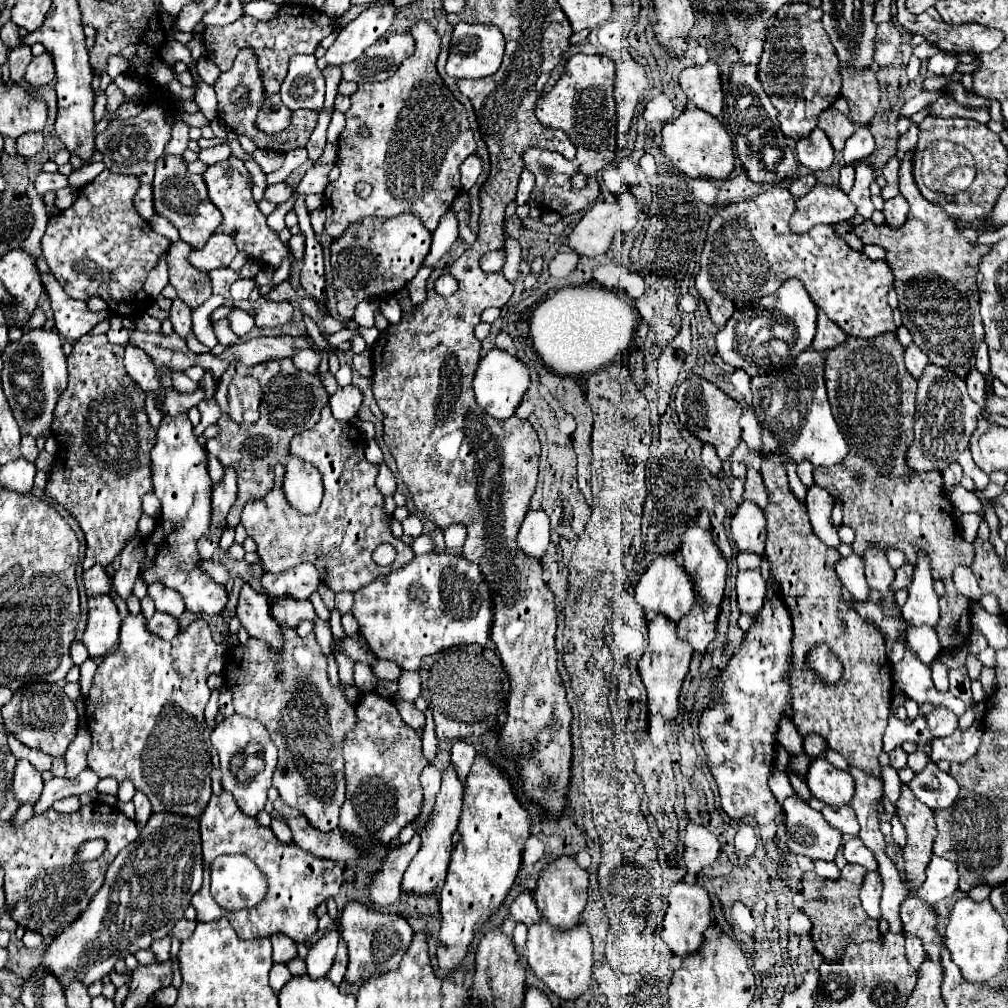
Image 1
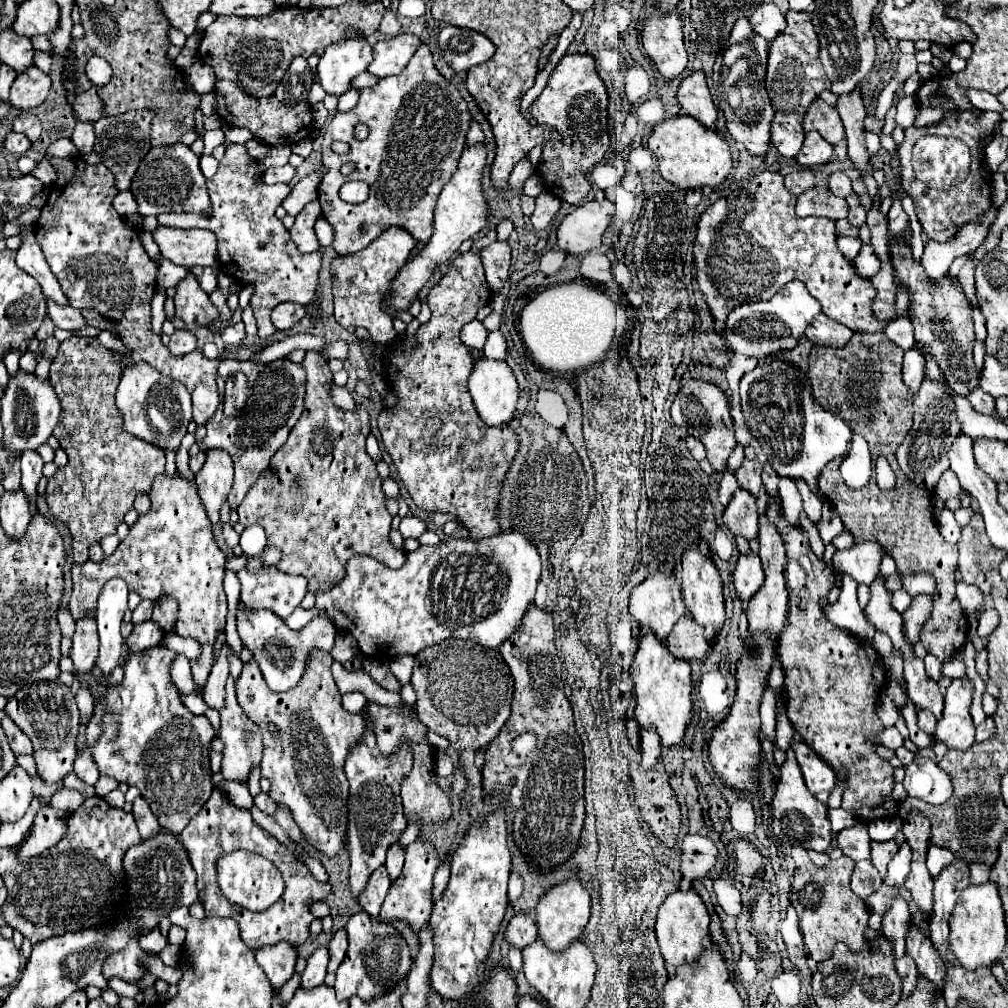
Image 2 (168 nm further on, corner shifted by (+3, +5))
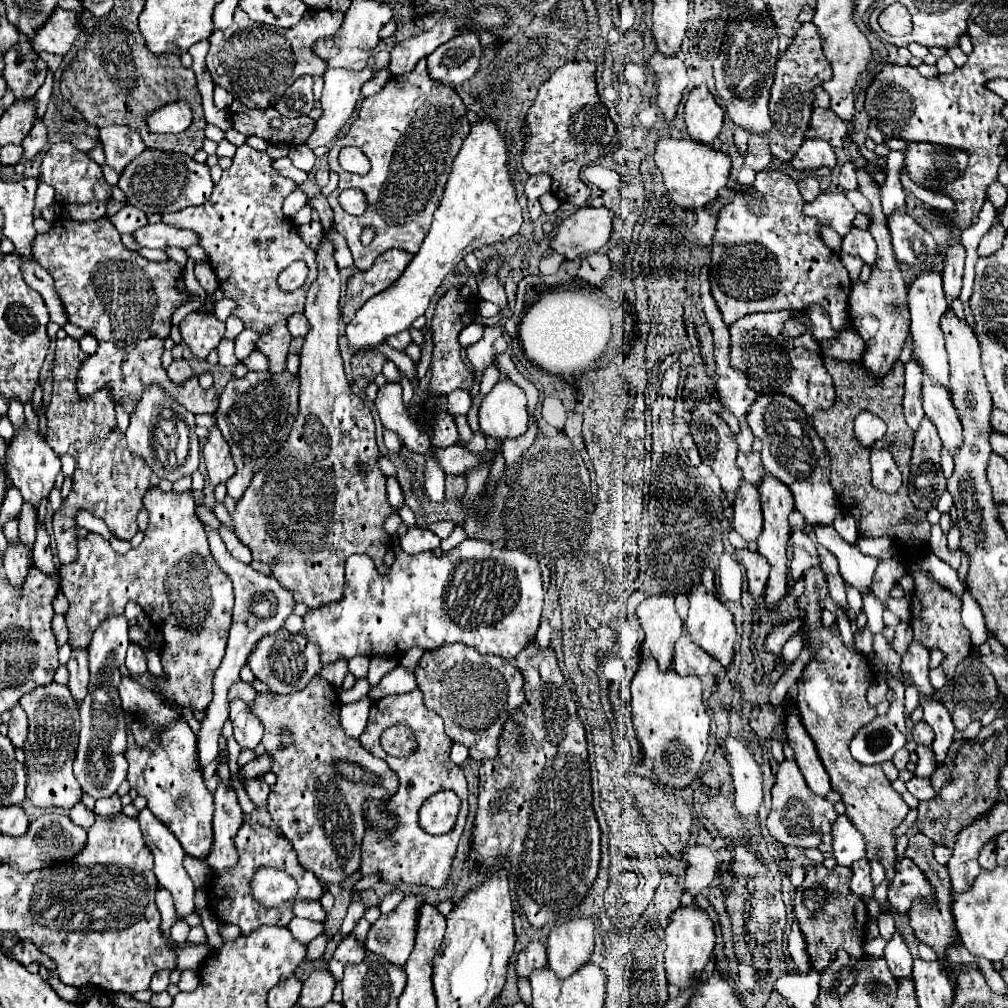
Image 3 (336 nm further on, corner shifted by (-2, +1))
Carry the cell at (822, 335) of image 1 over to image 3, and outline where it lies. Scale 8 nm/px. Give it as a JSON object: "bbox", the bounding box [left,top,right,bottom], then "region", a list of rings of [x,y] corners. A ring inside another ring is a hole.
{"bbox":[821,329,865,363],"region":[[[847,329],[837,339],[821,341],[821,349],[823,349],[823,355],[835,357],[837,361],[859,363],[863,353],[865,353],[865,343],[863,343],[863,339],[855,331]]]}

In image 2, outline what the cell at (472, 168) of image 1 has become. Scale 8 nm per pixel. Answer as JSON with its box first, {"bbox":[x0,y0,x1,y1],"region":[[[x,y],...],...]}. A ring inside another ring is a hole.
{"bbox":[466,121,484,147],"region":[[[474,121],[474,123],[472,123],[472,127],[470,127],[470,131],[468,131],[468,141],[466,141],[466,147],[478,145],[478,143],[482,143],[482,141],[484,141],[484,133],[482,133],[480,125]]]}

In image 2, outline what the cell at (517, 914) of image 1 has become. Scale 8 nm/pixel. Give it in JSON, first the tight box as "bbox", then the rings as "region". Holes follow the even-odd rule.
{"bbox":[506,911,538,949],"region":[[[518,911],[506,925],[506,939],[518,947],[524,949],[538,937],[538,927],[534,921],[534,913],[528,911]]]}

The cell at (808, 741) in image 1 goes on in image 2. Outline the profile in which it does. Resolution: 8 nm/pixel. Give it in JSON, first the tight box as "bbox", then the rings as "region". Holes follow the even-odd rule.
{"bbox":[772,747,832,853],"region":[[[792,747],[786,751],[788,759],[780,767],[782,777],[776,785],[776,793],[772,799],[772,829],[778,839],[782,839],[788,845],[800,845],[804,849],[820,851],[824,853],[830,847],[832,841],[832,829],[830,821],[826,817],[828,807],[822,805],[812,793],[808,793],[808,787],[804,785],[804,779],[800,777],[800,765],[796,761],[796,753],[792,753]]]}

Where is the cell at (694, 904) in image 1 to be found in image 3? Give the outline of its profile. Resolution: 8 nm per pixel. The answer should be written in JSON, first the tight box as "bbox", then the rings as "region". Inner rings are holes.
{"bbox":[665,907,715,989],"region":[[[679,907],[671,915],[669,925],[665,929],[665,943],[665,973],[669,985],[675,985],[677,989],[689,989],[697,983],[697,977],[701,977],[701,971],[713,955],[715,933],[709,915],[699,907]]]}

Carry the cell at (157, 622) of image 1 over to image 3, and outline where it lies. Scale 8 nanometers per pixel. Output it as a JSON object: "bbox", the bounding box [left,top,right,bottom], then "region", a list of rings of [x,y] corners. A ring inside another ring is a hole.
{"bbox":[125,645,147,677],"region":[[[129,645],[127,649],[127,657],[125,657],[125,665],[129,669],[129,675],[135,677],[135,675],[143,675],[147,673],[147,661],[145,661],[145,653],[139,645]]]}

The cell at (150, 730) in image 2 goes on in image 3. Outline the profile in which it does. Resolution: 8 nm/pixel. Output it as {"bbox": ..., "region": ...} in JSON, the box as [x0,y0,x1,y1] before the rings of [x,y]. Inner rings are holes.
{"bbox":[125,719,213,859],"region":[[[177,719],[173,725],[157,729],[157,735],[159,739],[151,745],[137,747],[129,731],[129,745],[125,751],[129,761],[127,781],[139,795],[147,797],[147,807],[171,829],[187,855],[207,859],[209,849],[213,847],[213,793],[205,787],[197,767],[197,735],[189,729],[185,719]]]}

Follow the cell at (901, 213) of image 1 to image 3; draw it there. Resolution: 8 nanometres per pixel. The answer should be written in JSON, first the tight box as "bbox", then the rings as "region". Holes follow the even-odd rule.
{"bbox":[889,211,945,273],"region":[[[903,211],[893,213],[889,217],[889,231],[893,251],[899,263],[905,263],[919,273],[925,273],[929,269],[943,271],[945,259],[943,255],[939,255],[935,239],[921,225],[917,225],[911,215]]]}

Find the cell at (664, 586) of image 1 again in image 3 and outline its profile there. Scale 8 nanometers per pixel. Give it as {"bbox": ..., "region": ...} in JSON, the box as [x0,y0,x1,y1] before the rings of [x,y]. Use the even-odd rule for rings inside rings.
{"bbox":[637,595,683,671],"region":[[[655,595],[637,607],[641,629],[645,631],[643,649],[657,661],[661,671],[669,671],[673,663],[673,645],[681,637],[683,621],[675,611],[673,595]]]}

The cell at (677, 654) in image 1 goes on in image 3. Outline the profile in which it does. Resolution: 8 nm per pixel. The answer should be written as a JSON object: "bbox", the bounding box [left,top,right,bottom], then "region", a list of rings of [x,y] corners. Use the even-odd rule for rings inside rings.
{"bbox":[631,655,709,789],"region":[[[643,655],[631,683],[633,727],[645,759],[653,761],[655,777],[673,789],[683,789],[701,773],[709,747],[709,713],[697,677],[679,677],[673,669],[661,673],[653,657]]]}

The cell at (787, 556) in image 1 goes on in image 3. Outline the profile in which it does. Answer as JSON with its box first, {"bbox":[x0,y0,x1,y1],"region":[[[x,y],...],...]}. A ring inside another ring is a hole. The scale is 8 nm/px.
{"bbox":[797,567,909,883],"region":[[[815,567],[803,575],[805,593],[799,597],[799,607],[805,611],[803,627],[809,629],[809,643],[815,645],[813,659],[807,663],[801,679],[797,681],[799,695],[797,707],[803,719],[807,733],[813,737],[817,753],[831,777],[831,789],[841,795],[841,801],[847,807],[847,817],[855,825],[855,829],[865,837],[867,859],[877,859],[885,867],[887,883],[895,877],[895,837],[893,829],[907,817],[909,807],[901,799],[899,793],[893,791],[891,781],[885,777],[881,765],[861,765],[849,753],[849,743],[855,733],[873,721],[877,715],[875,707],[871,707],[865,699],[865,693],[871,685],[871,669],[867,659],[851,649],[847,649],[841,641],[841,635],[835,627],[821,627],[821,601],[829,595],[825,573]]]}

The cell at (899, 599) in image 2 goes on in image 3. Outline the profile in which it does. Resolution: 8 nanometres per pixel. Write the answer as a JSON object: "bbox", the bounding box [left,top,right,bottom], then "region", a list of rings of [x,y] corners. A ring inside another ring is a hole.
{"bbox":[885,597,911,621],"region":[[[887,597],[887,601],[885,601],[885,607],[891,611],[891,613],[895,613],[901,621],[909,621],[909,617],[911,617],[911,613],[909,613],[909,599],[907,597],[903,597],[903,599],[893,599],[893,597]]]}

